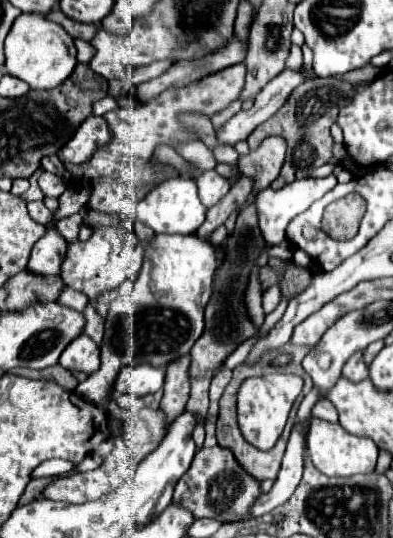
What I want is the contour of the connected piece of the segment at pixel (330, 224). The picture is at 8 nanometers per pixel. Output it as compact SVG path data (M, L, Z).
M348 194L346 198L332 202L324 210L322 228L332 238L348 240L358 232L358 226L360 226L364 212L366 212L364 198L358 196L358 194Z

